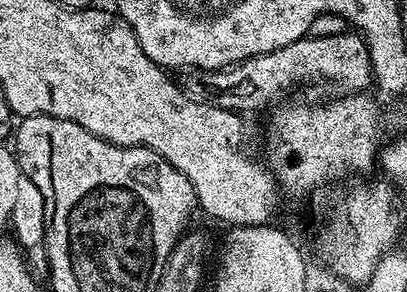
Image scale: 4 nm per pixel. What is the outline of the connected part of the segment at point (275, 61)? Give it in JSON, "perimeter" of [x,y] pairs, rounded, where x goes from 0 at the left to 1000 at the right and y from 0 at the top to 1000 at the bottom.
{"perimeter":[[[848,103],[838,116],[818,116],[816,123],[769,123],[752,120],[742,137],[732,137],[730,144],[720,144],[710,158],[690,158],[690,171],[671,171],[668,178],[654,178],[651,185],[631,185],[629,192],[612,195],[609,205],[595,205],[587,219],[572,219],[565,233],[541,233],[536,247],[504,247],[494,233],[472,233],[467,240],[452,243],[447,250],[450,274],[445,271],[445,298],[450,312],[464,318],[467,329],[482,332],[491,342],[509,346],[511,356],[528,356],[538,370],[565,370],[570,384],[582,384],[590,390],[609,390],[607,384],[627,384],[634,370],[646,370],[656,353],[663,349],[673,329],[686,329],[695,312],[703,308],[713,288],[735,288],[742,274],[796,274],[803,288],[816,288],[823,301],[843,301],[833,308],[850,308],[862,322],[892,322],[904,312],[902,301],[914,298],[916,288],[916,250],[912,243],[912,202],[907,199],[907,171],[902,168],[902,151],[892,140],[889,123],[882,120],[880,110],[870,103]]]}

